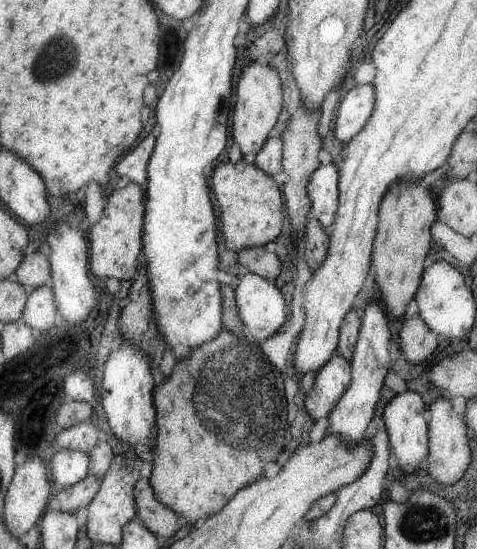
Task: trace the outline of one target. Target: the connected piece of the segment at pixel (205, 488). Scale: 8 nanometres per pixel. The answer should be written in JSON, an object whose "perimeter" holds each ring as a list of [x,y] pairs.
{"perimeter":[[[225,283],[220,286],[222,296],[222,308],[224,308],[224,329],[213,339],[203,343],[201,346],[190,351],[187,357],[178,361],[173,369],[170,377],[165,378],[164,382],[153,390],[153,404],[157,406],[157,436],[154,442],[154,448],[151,448],[154,455],[152,460],[152,476],[149,478],[150,485],[153,486],[154,493],[164,505],[168,505],[170,509],[178,512],[187,522],[192,522],[192,526],[197,526],[211,515],[216,515],[222,508],[229,504],[235,495],[243,487],[246,487],[254,478],[262,475],[264,467],[268,462],[276,462],[278,456],[289,447],[289,443],[284,443],[284,434],[286,434],[286,408],[280,408],[284,402],[284,394],[282,394],[282,378],[280,374],[274,370],[274,366],[266,360],[266,356],[262,354],[259,344],[247,338],[244,334],[244,324],[239,316],[235,304],[235,288],[231,288]]]}

